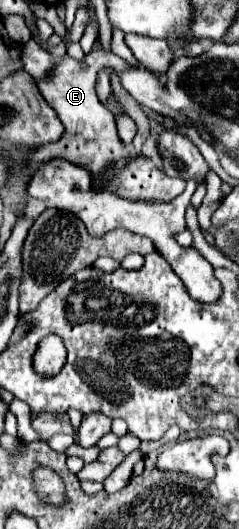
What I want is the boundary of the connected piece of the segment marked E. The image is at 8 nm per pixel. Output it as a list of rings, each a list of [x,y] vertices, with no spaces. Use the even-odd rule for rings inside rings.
[[[94,46],[92,52],[82,62],[78,62],[70,56],[64,56],[64,62],[54,68],[52,78],[42,80],[38,84],[40,94],[56,110],[66,132],[60,141],[30,151],[25,160],[26,166],[34,168],[35,164],[48,162],[52,158],[64,158],[76,166],[84,166],[96,178],[104,178],[106,172],[112,172],[116,168],[114,164],[120,164],[120,162],[128,164],[132,160],[132,154],[126,150],[126,146],[120,142],[120,138],[116,134],[116,122],[114,122],[112,112],[108,108],[104,108],[96,96],[96,76],[104,66],[114,71],[130,68],[130,64],[124,62],[120,56],[106,54],[102,48]]]

